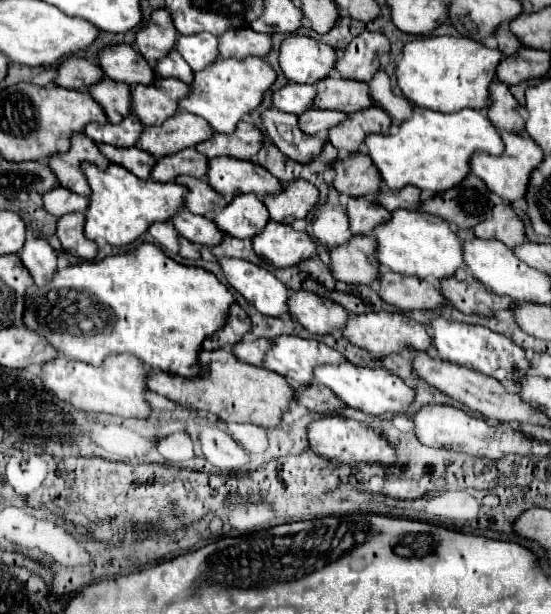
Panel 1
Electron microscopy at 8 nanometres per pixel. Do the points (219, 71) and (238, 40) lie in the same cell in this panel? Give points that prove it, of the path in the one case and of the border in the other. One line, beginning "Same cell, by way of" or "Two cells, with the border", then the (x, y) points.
Two cells, with the border (221, 57), (225, 59), (246, 59), (249, 57), (258, 57), (266, 60)

